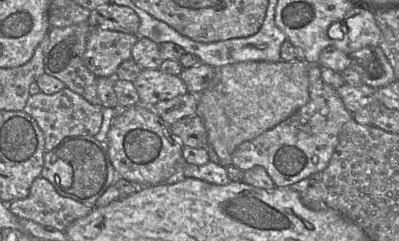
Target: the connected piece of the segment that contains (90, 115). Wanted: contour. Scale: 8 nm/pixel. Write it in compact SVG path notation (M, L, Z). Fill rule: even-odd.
M65 87L54 94L39 92L30 95L23 110L37 122L43 132L45 152L48 152L67 137L95 136L102 125L102 109Z

